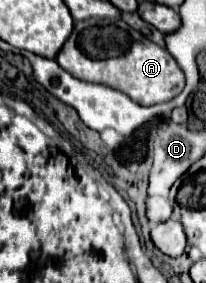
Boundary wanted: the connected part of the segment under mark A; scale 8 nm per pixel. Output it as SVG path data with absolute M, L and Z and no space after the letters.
M92 18L76 22L70 38L58 52L56 62L72 76L86 82L102 82L104 86L128 94L142 106L168 102L184 90L184 74L176 60L164 48L148 42L120 18Z

